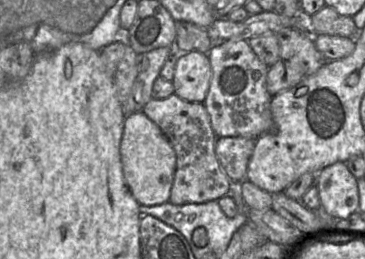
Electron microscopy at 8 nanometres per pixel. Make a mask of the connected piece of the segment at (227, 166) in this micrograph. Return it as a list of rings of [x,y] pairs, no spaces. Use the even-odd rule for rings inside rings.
[[[240,136],[216,138],[215,154],[222,170],[232,183],[241,184],[246,179],[255,141],[255,139]]]

